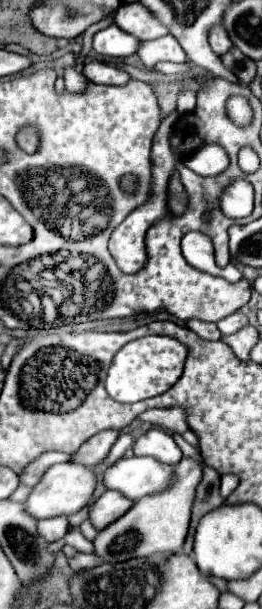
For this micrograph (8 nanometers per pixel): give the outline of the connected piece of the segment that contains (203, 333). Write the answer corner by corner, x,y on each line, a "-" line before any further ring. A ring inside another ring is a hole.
190,318
190,320
186,320
186,326
188,326
190,330
194,330
194,332
196,332
200,338
204,338
204,340
220,340
220,338
222,338
222,332
218,330
216,324

